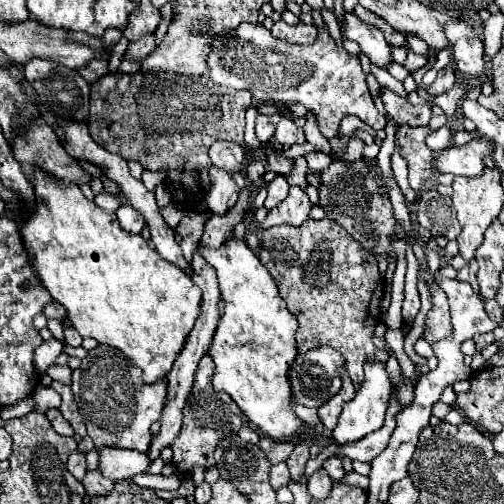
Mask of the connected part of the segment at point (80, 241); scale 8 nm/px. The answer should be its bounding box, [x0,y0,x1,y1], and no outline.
[21,170,201,384]

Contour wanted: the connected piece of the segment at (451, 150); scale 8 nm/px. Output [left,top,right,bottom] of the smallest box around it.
[435,138,493,176]

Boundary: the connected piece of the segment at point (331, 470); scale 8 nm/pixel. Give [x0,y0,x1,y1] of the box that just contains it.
[323,458,345,482]

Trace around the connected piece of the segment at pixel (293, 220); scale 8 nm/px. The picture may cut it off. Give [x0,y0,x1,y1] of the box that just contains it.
[261,186,311,228]

